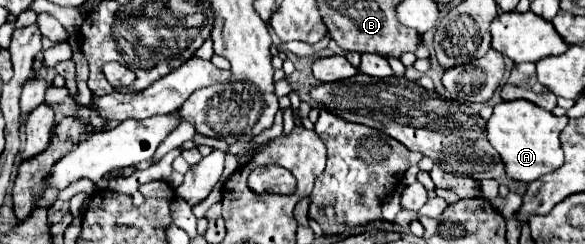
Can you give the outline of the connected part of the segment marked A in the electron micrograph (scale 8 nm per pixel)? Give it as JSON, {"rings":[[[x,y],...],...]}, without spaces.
{"rings":[[[516,99],[516,101],[502,101],[494,107],[486,131],[488,131],[488,141],[506,163],[508,177],[518,179],[522,183],[530,183],[558,169],[564,163],[558,135],[566,127],[566,123],[568,123],[566,115],[556,117],[550,111],[544,111],[526,99]]]}

